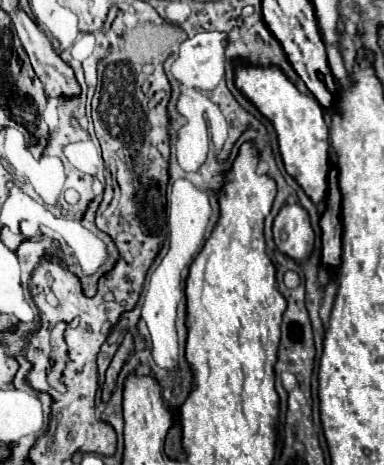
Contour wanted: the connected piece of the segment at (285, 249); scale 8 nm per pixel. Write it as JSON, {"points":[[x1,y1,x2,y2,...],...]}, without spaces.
{"points":[[286,204,274,220,274,242,278,250,294,260,306,260,314,248,314,230,308,212,300,204]]}

